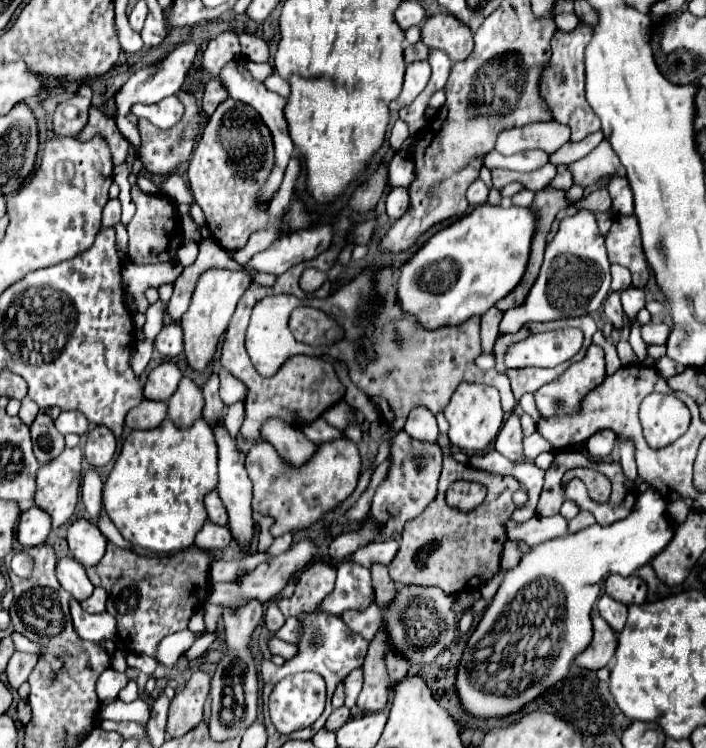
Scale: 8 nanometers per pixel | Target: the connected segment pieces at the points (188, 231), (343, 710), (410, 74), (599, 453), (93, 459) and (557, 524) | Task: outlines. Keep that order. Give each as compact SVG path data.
M183 215L183 233L185 233L185 237L189 237L189 239L193 239L193 241L201 241L201 235L199 235L199 227L195 225L195 223L191 223L191 219L187 217L187 215Z
M339 707L339 709L335 709L333 713L331 713L331 717L327 719L327 723L325 723L325 727L327 729L331 729L331 731L337 731L341 725L345 725L347 721L349 721L349 709L347 707Z
M415 61L415 63L411 63L407 67L407 71L405 71L403 91L401 91L401 95L389 107L399 111L401 107L413 103L417 99L417 95L425 89L425 85L429 81L429 73L431 73L431 69L429 69L427 61Z
M603 429L603 431L595 433L595 435L591 435L585 445L587 445L587 451L593 457L607 457L613 451L615 443L617 443L615 433L611 433L609 429Z
M91 427L87 433L87 443L85 443L85 459L91 467L105 467L117 449L117 439L107 427Z
M553 515L553 517L531 517L525 523L513 523L507 521L507 535L509 539L523 539L527 541L531 547L547 541L547 539L555 539L555 537L563 537L567 535L567 525L569 521L563 515Z

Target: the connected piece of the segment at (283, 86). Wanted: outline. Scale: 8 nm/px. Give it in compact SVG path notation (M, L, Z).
M273 73L273 75L265 81L265 87L267 87L269 91L275 91L275 93L287 97L287 83L285 83L277 73Z

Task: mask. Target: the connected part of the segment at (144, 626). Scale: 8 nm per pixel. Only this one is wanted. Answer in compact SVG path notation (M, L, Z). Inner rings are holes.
M109 541L99 565L87 567L87 577L107 589L107 613L117 621L119 641L125 647L135 643L139 655L153 655L163 637L187 629L197 605L205 605L211 587L209 563L211 555L195 545L169 557L139 557Z

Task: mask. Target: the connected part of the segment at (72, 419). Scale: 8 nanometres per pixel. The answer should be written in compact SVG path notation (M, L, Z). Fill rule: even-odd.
M61 413L55 419L55 425L63 435L67 435L67 433L83 435L89 431L89 421L87 421L87 417L83 417L83 413Z

